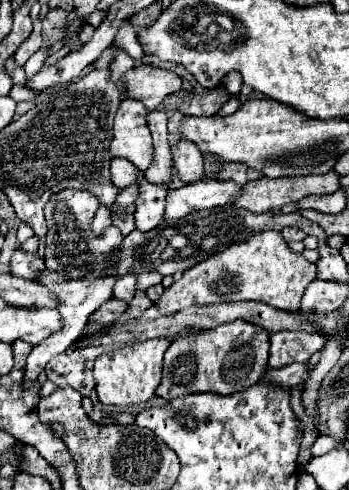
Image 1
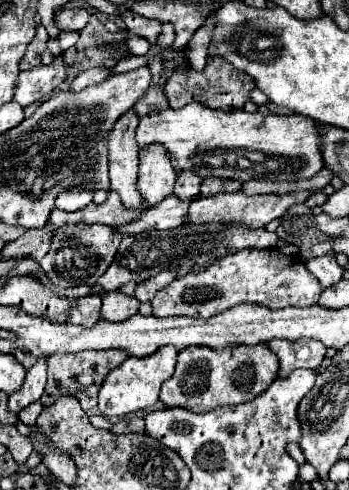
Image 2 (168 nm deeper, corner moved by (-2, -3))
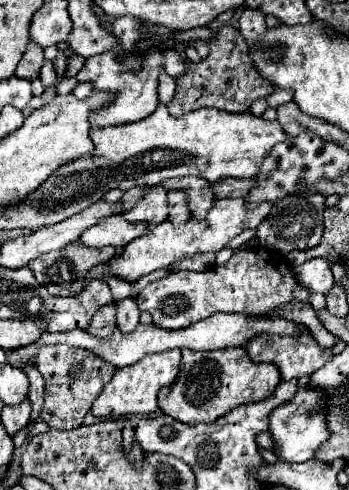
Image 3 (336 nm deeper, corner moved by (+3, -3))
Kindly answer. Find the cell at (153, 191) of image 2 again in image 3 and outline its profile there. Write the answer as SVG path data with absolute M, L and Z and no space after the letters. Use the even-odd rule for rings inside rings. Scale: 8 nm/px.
M144 185L144 195L136 203L136 207L124 213L128 221L146 221L152 227L162 223L168 217L168 203L166 203L166 189L162 185Z

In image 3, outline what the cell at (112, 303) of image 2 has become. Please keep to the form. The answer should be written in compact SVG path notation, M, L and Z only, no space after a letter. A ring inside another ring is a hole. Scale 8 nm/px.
M122 299L114 303L116 307L116 325L120 327L120 331L130 333L136 329L138 325L138 317L140 317L140 309L136 307L134 299Z

